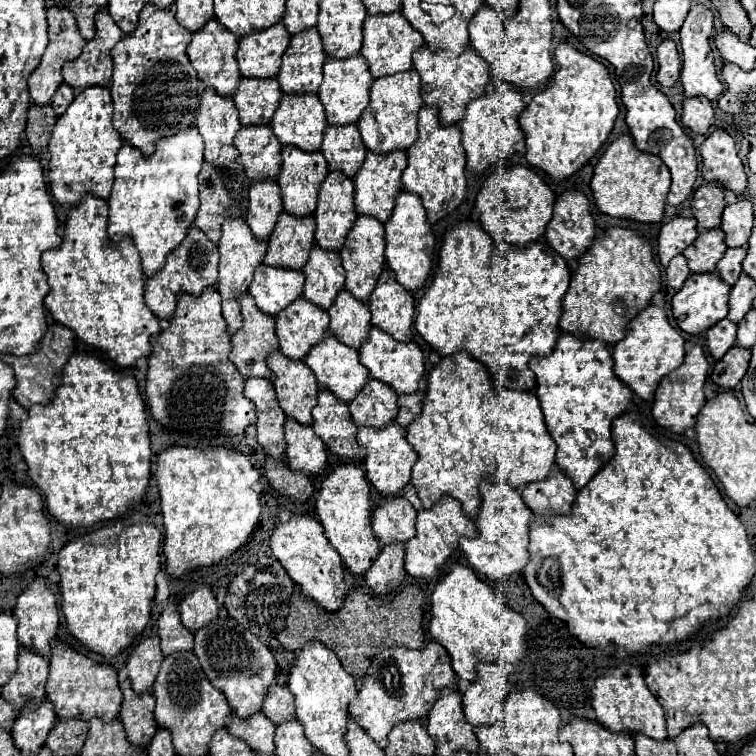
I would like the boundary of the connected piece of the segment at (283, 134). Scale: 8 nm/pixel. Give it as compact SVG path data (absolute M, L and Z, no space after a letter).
M313 93L283 95L271 127L283 145L293 145L303 151L319 151L327 127L321 101L317 101L317 95Z

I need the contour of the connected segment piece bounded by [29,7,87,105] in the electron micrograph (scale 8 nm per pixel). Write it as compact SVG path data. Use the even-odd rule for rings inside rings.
M49 7L47 11L47 25L49 25L49 47L39 63L39 67L31 73L29 77L29 93L31 93L31 103L35 105L49 105L53 99L53 93L57 91L57 85L61 85L63 77L61 77L61 67L67 61L75 61L83 47L85 47L85 39L81 37L75 17L69 9L57 9L57 7Z

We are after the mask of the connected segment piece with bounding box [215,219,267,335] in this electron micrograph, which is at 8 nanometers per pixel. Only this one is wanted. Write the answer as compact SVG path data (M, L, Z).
M227 219L223 223L221 239L219 239L217 247L219 247L219 283L217 283L215 289L223 297L223 317L227 321L227 331L233 335L243 325L243 317L239 313L239 297L243 293L247 293L247 289L249 289L249 285L253 281L253 273L255 273L257 265L263 263L267 243L257 241L253 237L249 225L243 219Z

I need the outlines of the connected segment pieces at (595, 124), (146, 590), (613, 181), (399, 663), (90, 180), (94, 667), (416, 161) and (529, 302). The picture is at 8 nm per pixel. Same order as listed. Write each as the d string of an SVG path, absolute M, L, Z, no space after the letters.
M561 43L555 49L555 59L559 63L559 71L551 79L547 87L543 87L533 101L527 105L527 109L519 117L519 125L525 133L525 159L529 161L531 167L537 167L545 171L553 181L565 181L571 175L575 175L583 165L589 163L601 149L601 145L607 141L615 117L619 113L617 101L615 101L615 87L609 79L609 71L603 63L595 61L589 55L579 53L573 49L569 43Z
M131 513L95 533L69 541L59 553L61 609L67 629L85 649L103 655L105 661L125 651L151 619L155 575L161 569L159 547L161 533L151 519L143 513Z
M621 135L607 147L599 163L595 165L595 173L591 179L593 197L601 213L639 223L661 223L669 185L671 185L671 173L667 165L655 155L639 151L633 145L631 135Z
M427 641L423 649L381 649L373 659L367 675L359 683L357 697L349 703L349 715L357 725L381 747L387 747L389 731L403 721L421 721L431 711L433 703L425 701L425 693L437 693L445 687L461 689L459 679L453 673L449 653L437 641Z
M89 87L81 91L75 101L67 107L65 115L61 115L55 123L51 141L49 141L49 189L57 203L61 205L79 205L83 195L95 195L101 199L109 199L113 187L113 167L115 155L123 145L121 135L111 125L111 95L105 87Z
M53 641L49 657L49 679L47 679L47 699L55 705L59 719L83 719L101 717L103 721L113 721L119 713L123 699L121 687L117 683L117 671L111 665L101 665L91 661L87 655Z
M423 107L419 111L419 137L407 151L407 169L403 171L403 189L421 197L427 211L427 221L437 223L455 211L465 199L465 149L461 145L461 131L457 125L443 127L435 107Z
M465 221L465 223L459 223L455 227L451 227L447 233L445 233L445 241L441 245L441 251L439 251L439 263L437 263L437 271L433 273L433 279L429 281L427 285L427 291L423 295L423 299L419 301L417 305L417 317L415 317L415 329L419 331L419 335L435 349L439 351L439 355L443 357L449 357L449 355L455 355L455 351L465 351L469 353L473 359L477 359L479 363L483 363L489 373L491 373L491 379L495 383L497 389L521 389L521 391L531 391L535 389L535 375L533 371L527 367L529 359L531 357L537 357L537 355L549 355L553 349L555 349L555 343L559 339L559 317L561 317L561 311L563 311L563 295L567 293L567 287L569 287L569 279L571 279L571 271L567 267L567 263L563 261L563 257L557 257L557 253L551 249L551 245L541 239L541 241L535 241L531 243L529 247L525 249L513 249L513 247L507 247L503 245L503 251L499 251L491 239L491 235L487 235L479 223L473 223L473 221Z

